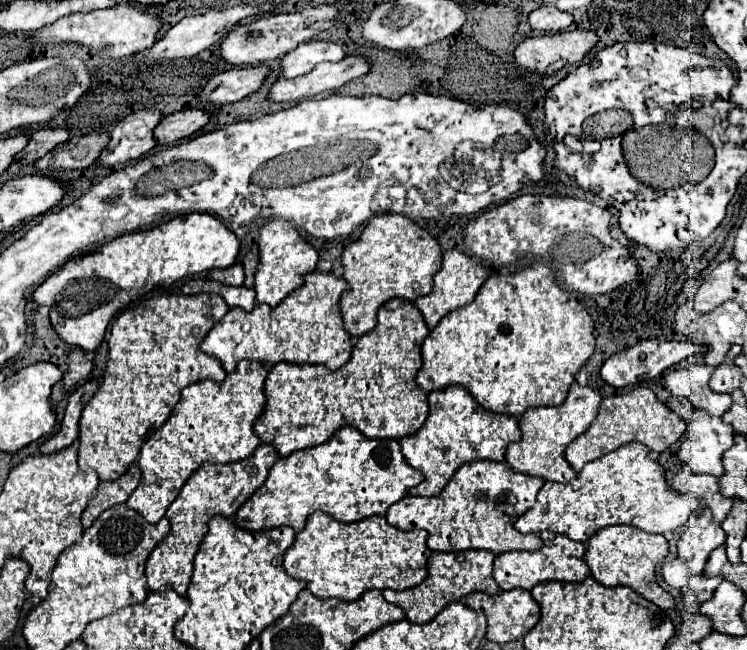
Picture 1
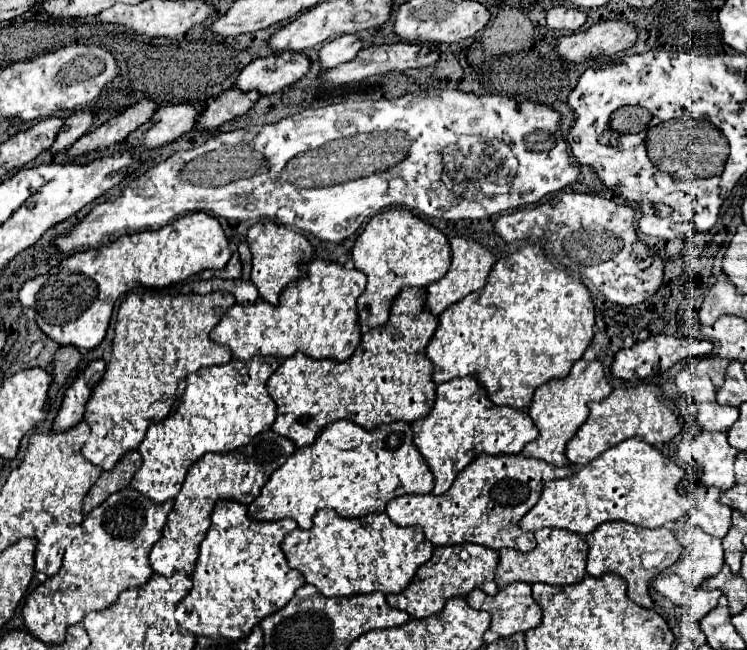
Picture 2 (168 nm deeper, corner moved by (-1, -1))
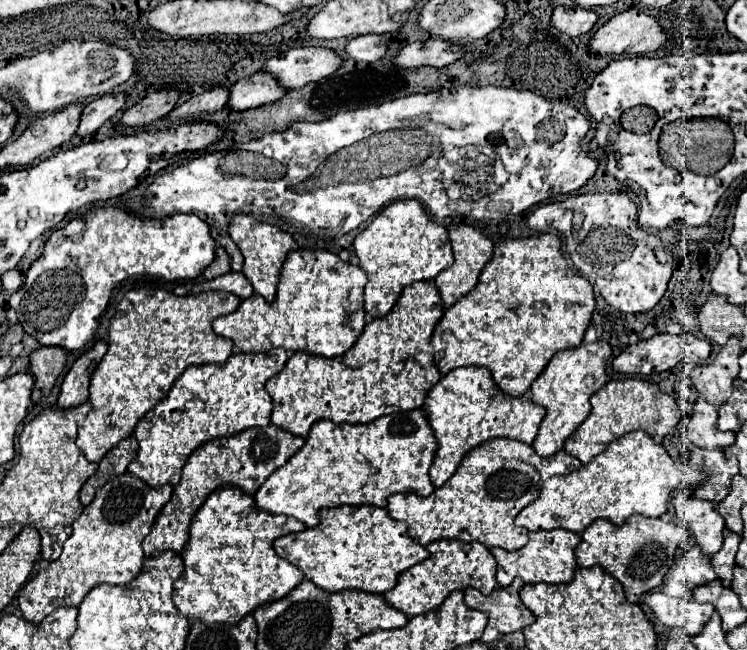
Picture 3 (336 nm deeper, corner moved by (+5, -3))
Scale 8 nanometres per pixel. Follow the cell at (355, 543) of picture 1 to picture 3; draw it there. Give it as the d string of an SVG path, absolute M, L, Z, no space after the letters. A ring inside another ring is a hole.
M373 504L323 510L319 526L281 536L275 540L273 548L283 560L299 566L307 580L327 592L357 588L383 594L395 588L401 572L429 556L419 542L409 538L405 522L393 520L385 508L377 508Z

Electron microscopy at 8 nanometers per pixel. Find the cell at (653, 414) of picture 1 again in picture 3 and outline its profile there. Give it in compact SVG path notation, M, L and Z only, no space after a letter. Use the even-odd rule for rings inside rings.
M641 378L611 380L591 396L591 414L587 420L565 440L565 452L587 464L593 456L601 454L615 438L633 430L645 430L651 438L663 438L675 430L683 412L671 394L665 394L657 384Z

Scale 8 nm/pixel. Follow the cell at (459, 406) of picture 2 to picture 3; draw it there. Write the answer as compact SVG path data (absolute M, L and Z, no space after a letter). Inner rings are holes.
M481 366L455 368L449 374L445 374L439 380L437 388L433 388L425 398L423 410L427 412L429 424L439 440L439 450L429 472L435 488L443 486L455 474L459 462L471 448L491 438L505 436L521 440L525 444L533 444L539 424L545 416L545 408L535 404L533 400L501 392L493 382L491 372L487 372L487 368Z

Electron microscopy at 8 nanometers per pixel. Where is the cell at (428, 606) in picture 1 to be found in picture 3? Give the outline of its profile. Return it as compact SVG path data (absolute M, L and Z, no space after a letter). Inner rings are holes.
M435 540L427 546L429 558L407 568L393 590L383 594L385 600L389 600L391 606L405 612L409 618L417 614L431 612L437 608L451 592L465 590L465 588L477 588L481 594L491 594L497 586L495 580L495 558L489 552L487 546L481 542L457 542L457 540Z

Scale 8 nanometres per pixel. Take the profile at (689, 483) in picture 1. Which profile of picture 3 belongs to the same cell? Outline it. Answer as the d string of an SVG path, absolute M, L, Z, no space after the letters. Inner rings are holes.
M687 498L687 502L677 508L677 516L689 526L695 536L695 544L707 552L707 556L719 552L723 544L723 520L711 502Z

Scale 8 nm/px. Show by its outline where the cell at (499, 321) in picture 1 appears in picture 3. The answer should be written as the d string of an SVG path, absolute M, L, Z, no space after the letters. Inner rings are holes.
M549 232L501 242L495 246L493 258L485 264L477 286L447 308L443 320L435 326L431 336L435 364L441 374L457 366L485 366L505 394L523 396L557 350L581 344L593 310L593 286L569 268L561 252L561 238Z

